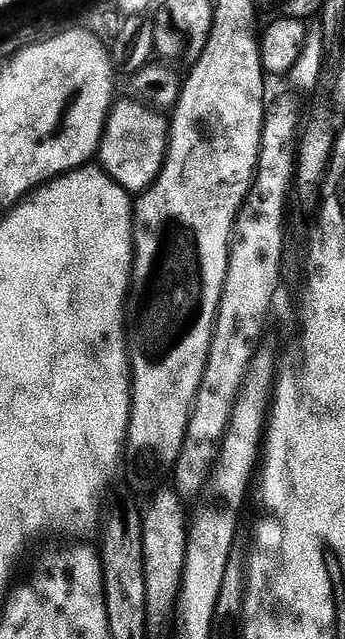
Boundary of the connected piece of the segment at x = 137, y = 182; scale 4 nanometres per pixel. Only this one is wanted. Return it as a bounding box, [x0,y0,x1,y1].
[98,100,169,192]

